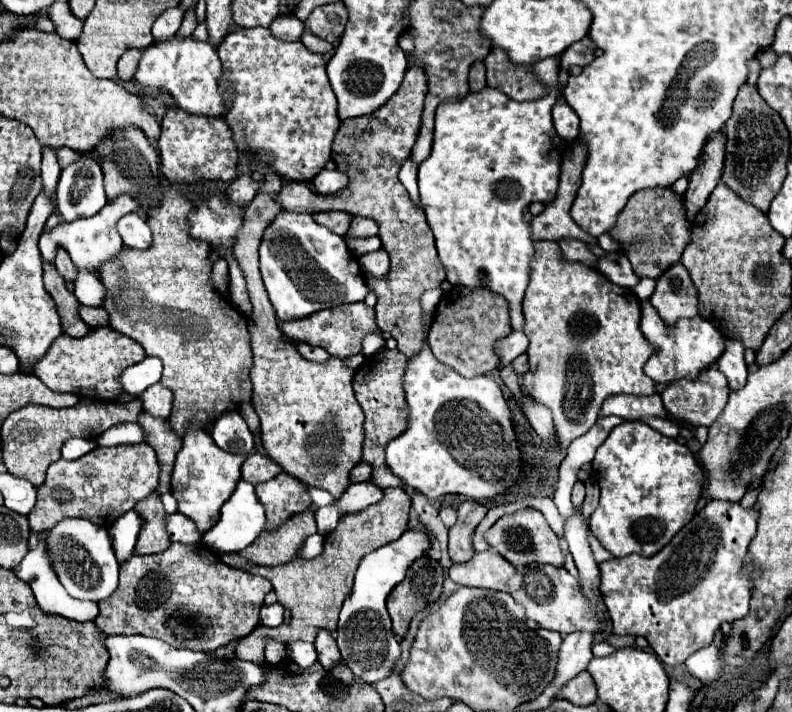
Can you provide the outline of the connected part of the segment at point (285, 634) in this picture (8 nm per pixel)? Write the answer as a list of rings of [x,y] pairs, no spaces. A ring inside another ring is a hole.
[[[386,489],[382,501],[370,505],[368,509],[354,513],[354,515],[344,515],[336,529],[326,535],[324,541],[324,551],[320,557],[314,557],[310,561],[304,559],[292,559],[284,565],[276,567],[266,567],[266,565],[256,565],[252,561],[246,561],[238,553],[228,553],[220,555],[220,561],[224,565],[230,565],[232,569],[242,569],[252,575],[266,577],[272,587],[276,587],[278,601],[284,605],[288,611],[288,621],[282,623],[278,629],[268,629],[264,625],[258,625],[246,639],[242,639],[236,647],[236,657],[242,661],[252,661],[252,663],[264,663],[264,647],[266,647],[266,637],[272,637],[280,643],[290,643],[290,641],[308,641],[314,643],[316,635],[320,629],[328,629],[330,633],[336,629],[338,623],[338,613],[340,607],[346,599],[346,595],[352,589],[352,579],[354,571],[360,563],[360,559],[374,549],[396,541],[406,529],[408,529],[408,511],[410,511],[410,497],[406,495],[404,489]]]

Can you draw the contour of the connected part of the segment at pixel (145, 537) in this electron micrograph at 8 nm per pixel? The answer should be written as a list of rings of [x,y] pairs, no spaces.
[[[152,493],[150,497],[136,503],[138,513],[144,517],[144,527],[140,531],[136,553],[138,555],[150,555],[150,553],[162,553],[170,545],[170,537],[166,533],[166,513],[160,503],[160,495]]]

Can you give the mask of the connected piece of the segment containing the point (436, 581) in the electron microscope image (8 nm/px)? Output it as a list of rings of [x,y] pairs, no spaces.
[[[424,555],[412,565],[408,577],[396,585],[388,597],[388,613],[394,623],[394,633],[404,637],[412,617],[426,605],[434,603],[442,595],[442,567],[438,561]]]

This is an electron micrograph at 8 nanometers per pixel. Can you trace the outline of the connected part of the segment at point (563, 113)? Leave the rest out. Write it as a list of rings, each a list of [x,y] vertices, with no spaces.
[[[556,103],[552,115],[554,115],[554,127],[558,135],[566,141],[574,141],[580,133],[580,119],[576,111],[568,103]]]

